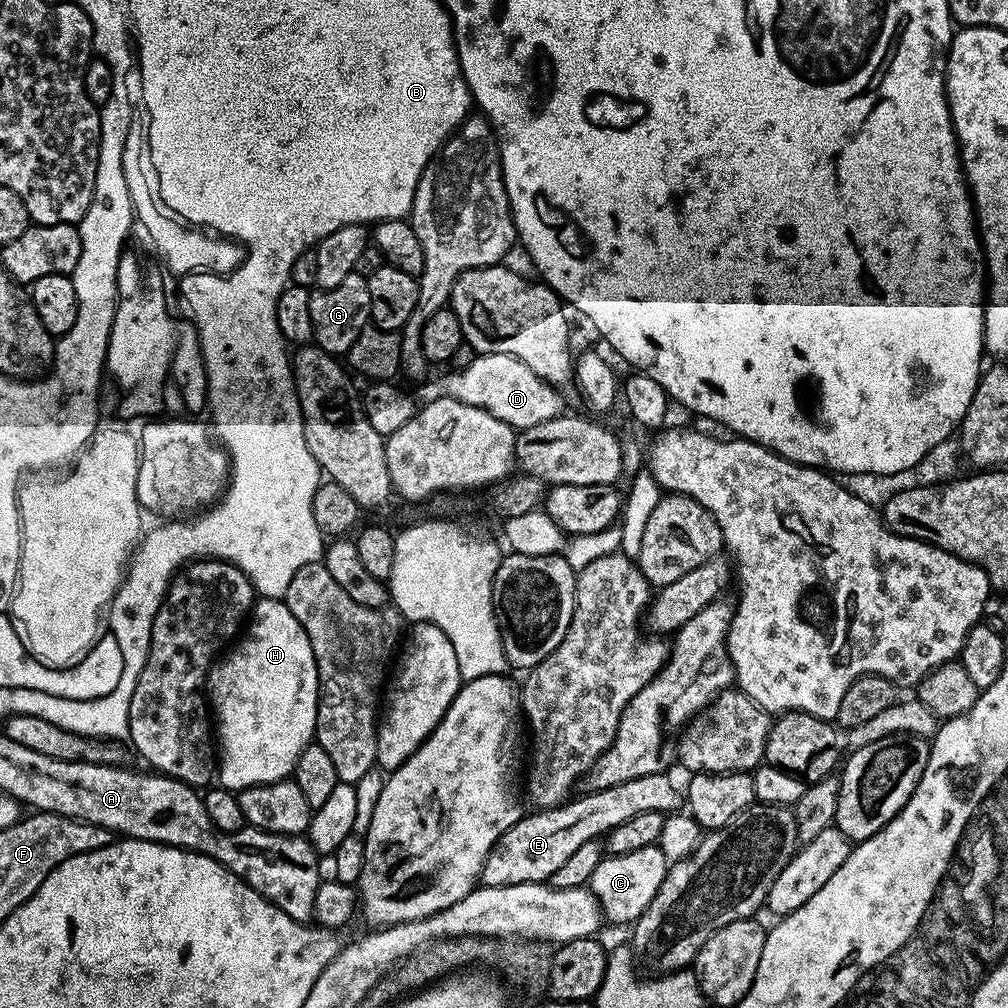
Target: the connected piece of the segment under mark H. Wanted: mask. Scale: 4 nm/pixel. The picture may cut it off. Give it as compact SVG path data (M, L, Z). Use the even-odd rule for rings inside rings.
M257 599L256 603L252 605L250 619L247 621L242 635L235 641L235 644L236 649L234 649L229 656L221 655L219 659L213 663L212 667L209 668L206 681L206 696L210 701L211 715L214 717L215 735L217 737L220 735L220 748L218 744L219 787L226 788L229 792L239 794L243 792L244 789L253 788L259 784L273 784L279 780L289 779L289 777L295 773L296 763L302 754L302 750L308 744L313 743L316 734L316 706L320 698L320 679L318 678L318 670L316 669L314 650L310 646L310 638L306 634L303 624L298 622L298 618L294 618L294 614L290 614L288 605L284 603L283 599Z

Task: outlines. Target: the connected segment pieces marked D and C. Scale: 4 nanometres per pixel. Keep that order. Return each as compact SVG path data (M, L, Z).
M476 354L470 366L449 373L444 380L443 395L463 404L478 406L514 430L533 428L565 411L564 402L556 393L559 391L538 378L526 362L510 354Z
M656 844L639 848L633 852L608 854L601 859L594 870L590 889L596 895L603 912L603 919L609 924L631 925L650 906L668 876L670 862Z

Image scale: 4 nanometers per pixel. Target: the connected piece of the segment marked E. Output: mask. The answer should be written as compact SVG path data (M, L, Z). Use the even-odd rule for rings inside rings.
M655 772L642 778L634 778L630 782L622 782L613 788L602 788L591 794L584 794L588 796L582 797L577 804L567 805L569 820L565 824L562 817L552 816L556 814L545 815L548 816L545 820L539 820L538 817L528 816L528 814L521 815L520 821L510 826L510 830L506 830L490 850L484 869L480 871L479 883L483 886L510 886L511 884L539 884L551 881L554 870L558 870L558 866L562 866L562 862L566 862L566 858L570 858L570 854L574 854L574 850L578 850L578 846L582 846L587 840L603 837L619 824L625 824L630 818L643 812L675 813L679 809L676 808L679 804L681 807L682 796L681 793L680 796L676 793L675 786L667 780L668 778L665 773Z

